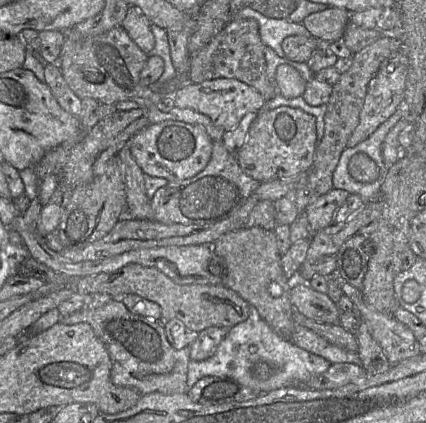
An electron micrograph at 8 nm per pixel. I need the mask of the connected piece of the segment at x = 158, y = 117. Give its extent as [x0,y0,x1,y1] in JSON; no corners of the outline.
[57,27,225,141]

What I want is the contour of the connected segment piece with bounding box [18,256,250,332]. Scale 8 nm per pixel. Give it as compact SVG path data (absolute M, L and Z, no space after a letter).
M30 256L20 264L18 274L40 279L45 284L72 287L81 294L100 293L113 298L122 298L128 294L138 295L160 306L161 320L178 320L195 332L210 327L230 329L244 322L249 316L250 304L224 285L179 285L157 268L139 264L129 264L112 273L70 279Z

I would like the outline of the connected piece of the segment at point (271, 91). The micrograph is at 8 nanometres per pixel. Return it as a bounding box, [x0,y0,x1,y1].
[187,20,277,101]

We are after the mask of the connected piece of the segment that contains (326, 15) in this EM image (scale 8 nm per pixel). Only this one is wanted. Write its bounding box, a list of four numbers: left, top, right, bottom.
[303,7,351,42]

